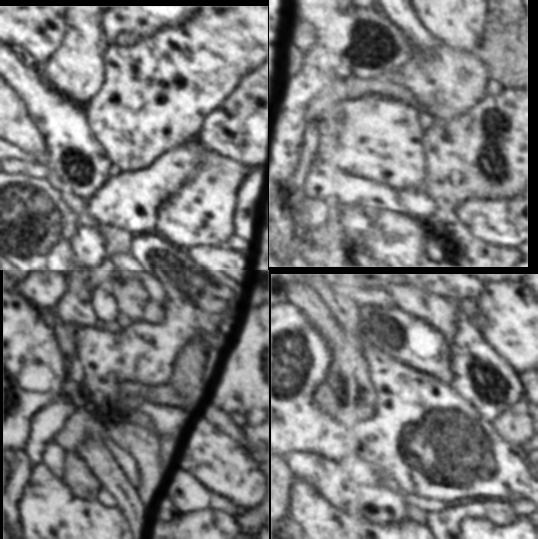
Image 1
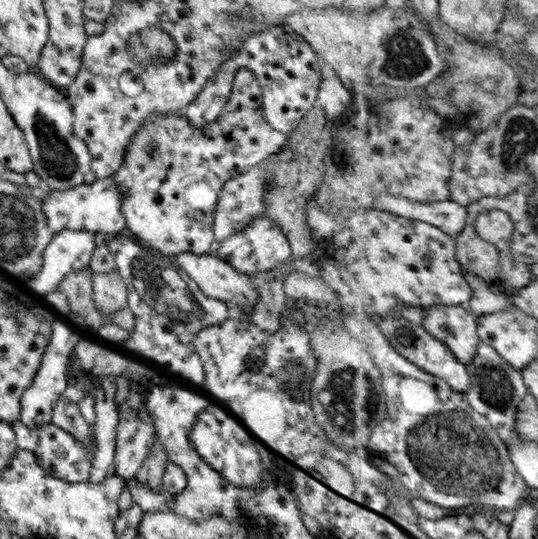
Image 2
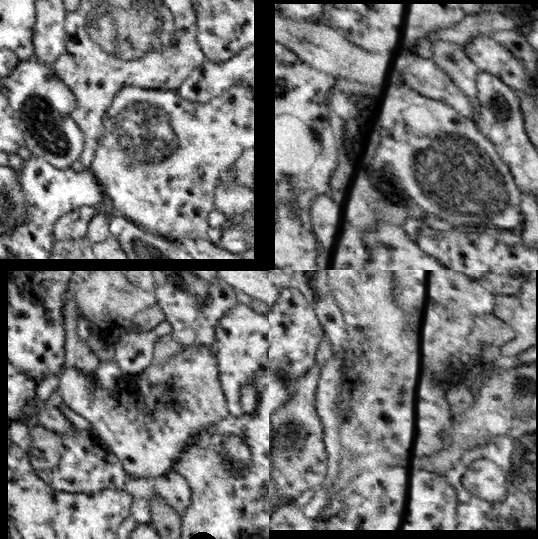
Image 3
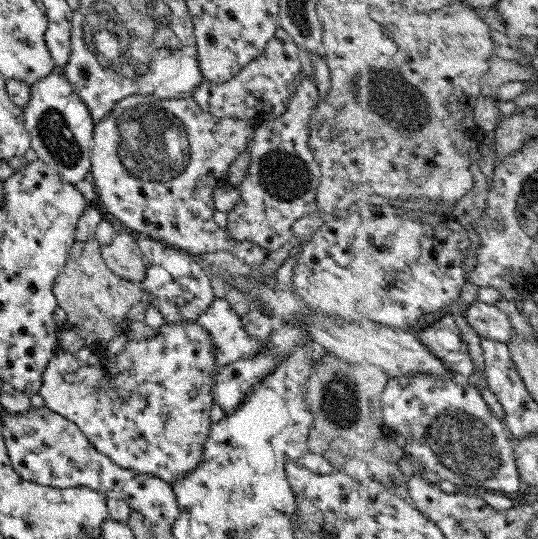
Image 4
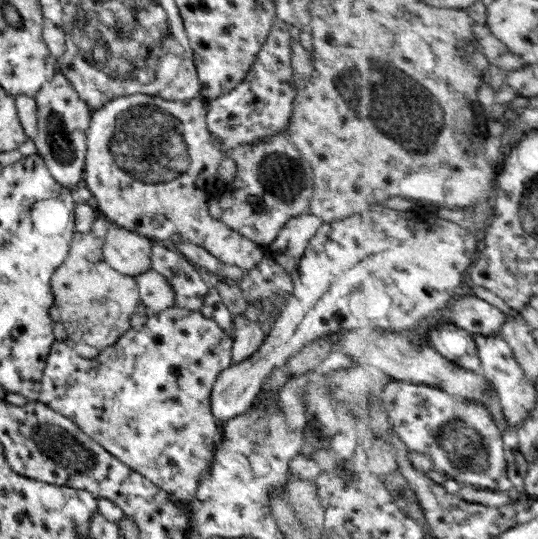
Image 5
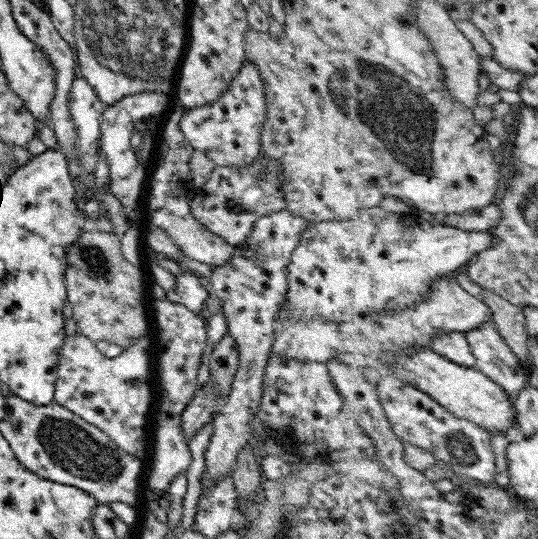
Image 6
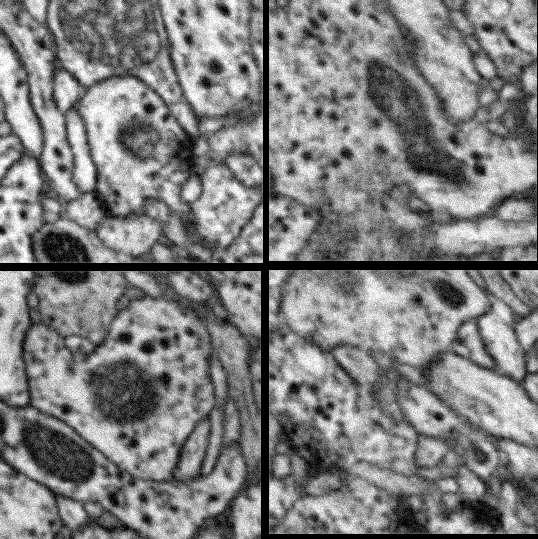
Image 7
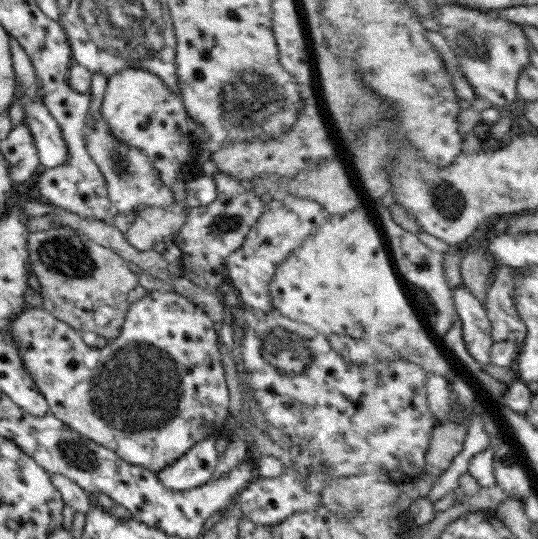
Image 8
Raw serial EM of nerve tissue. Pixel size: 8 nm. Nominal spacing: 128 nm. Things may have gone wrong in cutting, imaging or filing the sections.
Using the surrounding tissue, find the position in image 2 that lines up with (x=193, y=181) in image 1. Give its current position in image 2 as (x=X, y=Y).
(x=176, y=181)

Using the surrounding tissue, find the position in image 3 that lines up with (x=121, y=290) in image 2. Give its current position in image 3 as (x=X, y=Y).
(x=144, y=278)

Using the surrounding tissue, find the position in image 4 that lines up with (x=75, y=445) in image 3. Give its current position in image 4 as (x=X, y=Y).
(x=60, y=442)

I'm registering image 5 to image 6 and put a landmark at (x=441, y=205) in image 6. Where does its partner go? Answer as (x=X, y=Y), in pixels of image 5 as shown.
(x=450, y=206)

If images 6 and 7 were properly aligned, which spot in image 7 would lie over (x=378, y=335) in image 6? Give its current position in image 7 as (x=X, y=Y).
(x=388, y=331)

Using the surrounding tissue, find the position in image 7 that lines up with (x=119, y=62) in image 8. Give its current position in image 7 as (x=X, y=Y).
(x=103, y=59)

